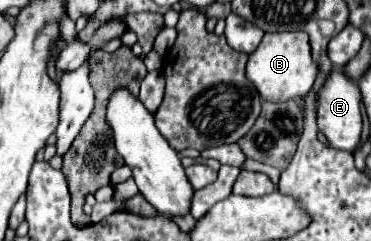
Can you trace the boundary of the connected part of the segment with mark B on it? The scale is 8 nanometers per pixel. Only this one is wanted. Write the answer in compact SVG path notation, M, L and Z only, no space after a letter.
M272 32L266 34L260 46L250 54L246 66L248 78L268 102L284 102L302 98L310 92L318 76L318 64L312 60L312 50L306 32Z

